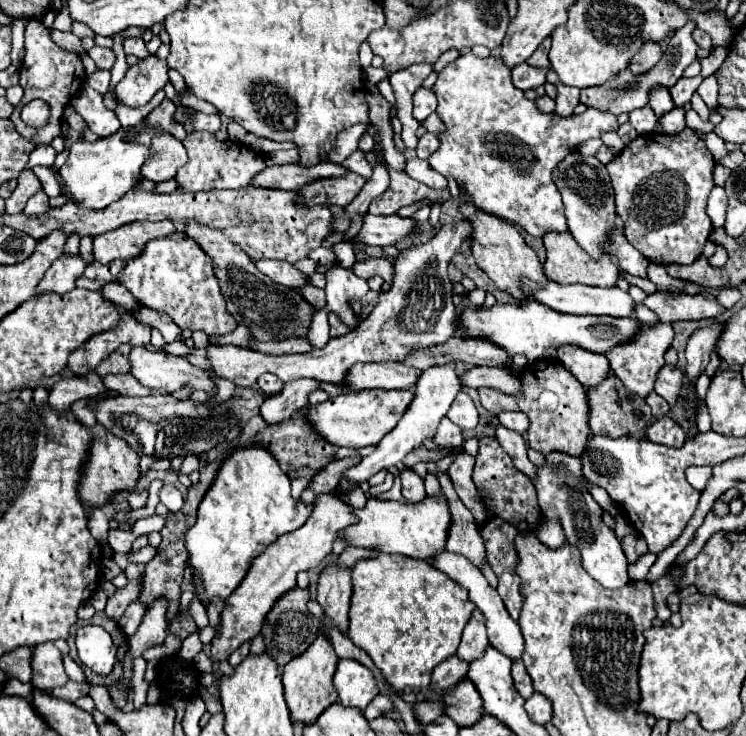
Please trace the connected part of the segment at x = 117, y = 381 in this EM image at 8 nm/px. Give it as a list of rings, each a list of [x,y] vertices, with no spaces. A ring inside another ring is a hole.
[[[106,375],[102,379],[104,387],[110,389],[110,391],[116,391],[120,395],[130,395],[130,397],[136,397],[136,395],[148,395],[150,389],[140,385],[132,375]]]

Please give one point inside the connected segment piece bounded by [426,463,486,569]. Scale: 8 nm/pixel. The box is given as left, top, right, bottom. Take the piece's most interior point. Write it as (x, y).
(465, 539)

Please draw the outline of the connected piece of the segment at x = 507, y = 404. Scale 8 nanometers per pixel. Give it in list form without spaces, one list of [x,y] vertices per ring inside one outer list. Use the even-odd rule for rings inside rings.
[[[542,359],[526,365],[522,371],[516,373],[516,377],[522,383],[520,395],[506,395],[498,389],[478,389],[480,403],[484,409],[488,409],[492,415],[500,415],[504,411],[522,411],[530,419],[528,429],[528,445],[542,455],[548,455],[552,451],[576,455],[584,453],[584,441],[590,435],[588,429],[588,405],[586,405],[586,393],[584,387],[560,365],[556,359]]]

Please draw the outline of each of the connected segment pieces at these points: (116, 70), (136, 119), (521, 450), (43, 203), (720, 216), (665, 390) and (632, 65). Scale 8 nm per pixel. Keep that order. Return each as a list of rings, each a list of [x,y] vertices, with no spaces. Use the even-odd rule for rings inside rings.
[[[112,37],[114,39],[114,53],[117,57],[117,62],[114,63],[111,73],[111,81],[109,88],[115,89],[116,85],[123,79],[129,65],[126,61],[126,54],[120,49],[120,37]]]
[[[109,89],[104,95],[104,104],[108,105],[108,108],[116,113],[122,127],[139,127],[142,120],[147,117],[148,113],[150,113],[160,101],[164,101],[164,91],[158,91],[158,93],[150,99],[148,105],[144,105],[144,107],[130,108],[116,104],[113,98],[114,94],[115,91]]]
[[[498,425],[496,439],[502,445],[502,449],[512,457],[516,469],[520,469],[524,475],[528,475],[530,481],[536,481],[536,467],[530,463],[530,459],[526,455],[528,447],[526,447],[524,437],[520,433],[516,433],[516,431],[510,431],[510,429]]]
[[[38,191],[32,195],[32,199],[28,199],[26,207],[24,207],[24,213],[28,215],[40,215],[40,213],[46,213],[48,211],[48,195],[44,191]]]
[[[714,187],[710,191],[710,197],[708,197],[708,207],[706,207],[706,213],[712,221],[714,227],[722,227],[724,225],[724,213],[726,213],[726,207],[728,207],[728,199],[726,199],[726,193],[722,187]]]
[[[664,365],[656,377],[654,383],[654,391],[664,397],[670,405],[674,405],[680,397],[680,391],[684,387],[684,373],[678,367],[672,365]]]
[[[646,41],[642,45],[642,49],[630,59],[628,63],[628,69],[632,73],[646,73],[648,69],[652,69],[652,65],[656,65],[656,61],[660,61],[660,45],[654,43],[654,41]]]

